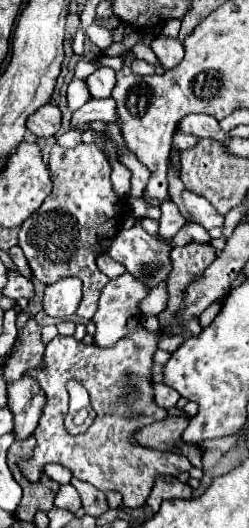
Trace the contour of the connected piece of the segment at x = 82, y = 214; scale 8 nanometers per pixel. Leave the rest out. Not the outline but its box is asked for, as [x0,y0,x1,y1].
[18,143,122,321]

